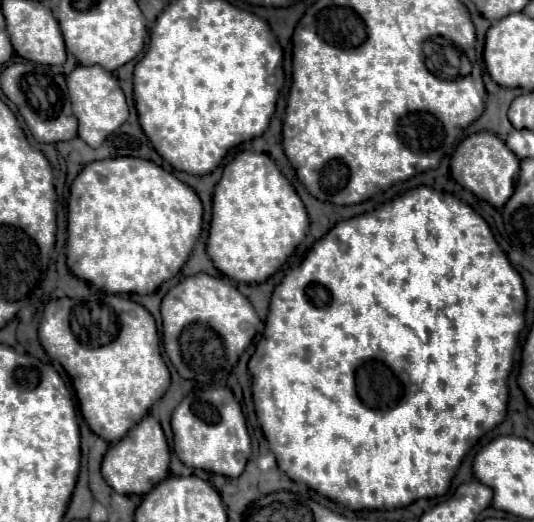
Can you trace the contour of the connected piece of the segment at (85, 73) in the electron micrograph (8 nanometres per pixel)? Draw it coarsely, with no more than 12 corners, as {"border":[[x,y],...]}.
{"border":[[76,66],[68,94],[78,136],[98,148],[128,120],[118,78]]}

